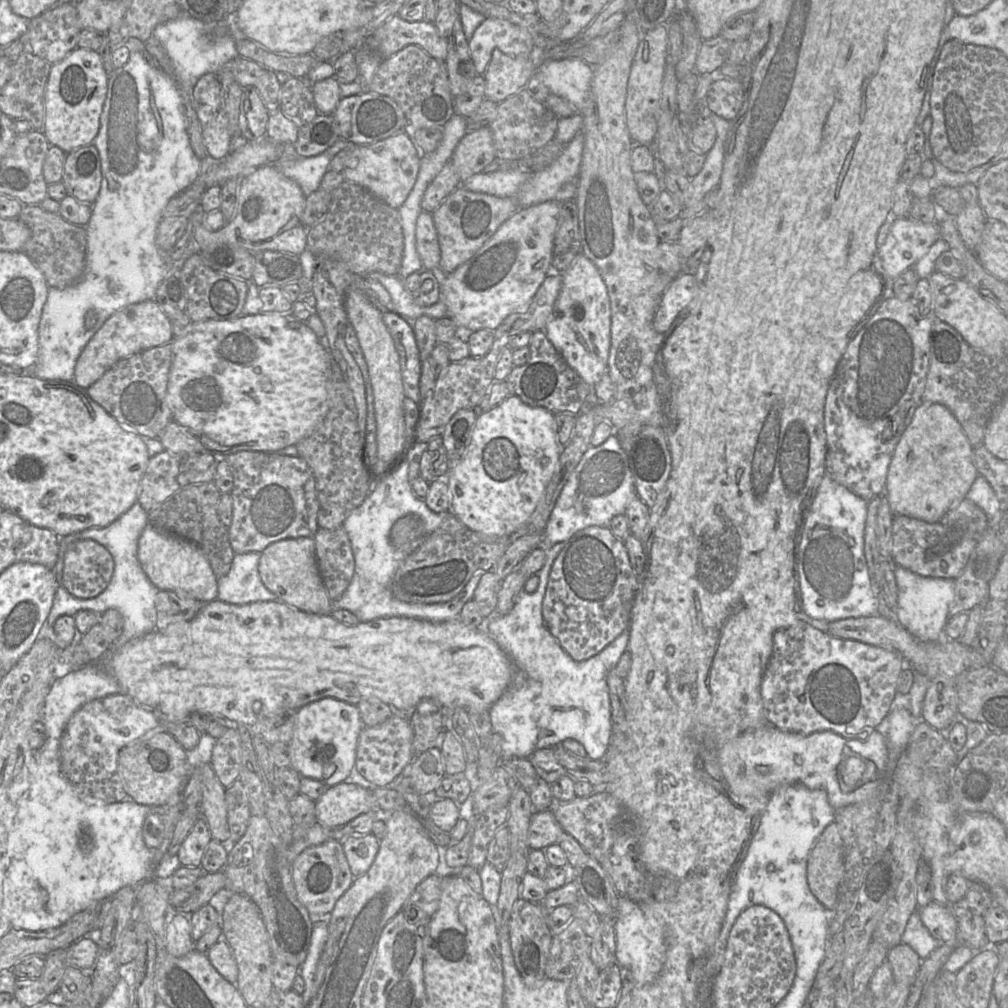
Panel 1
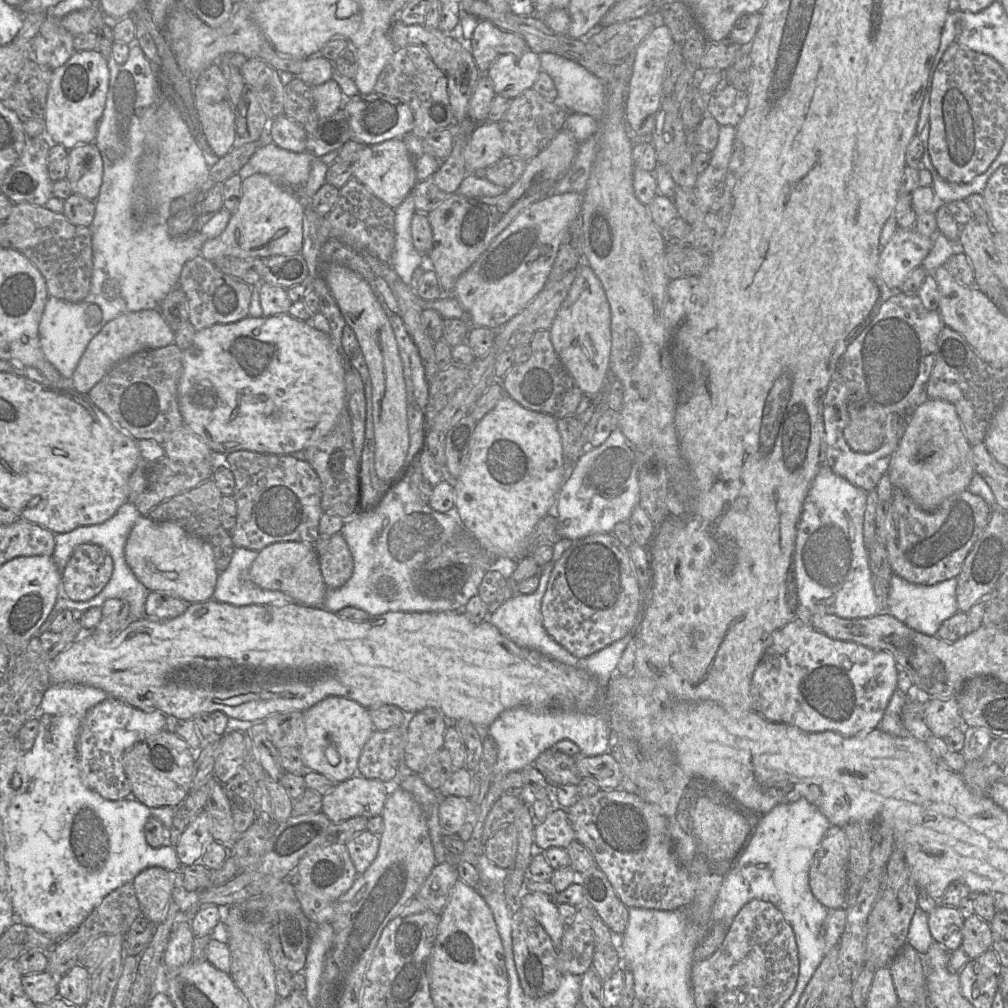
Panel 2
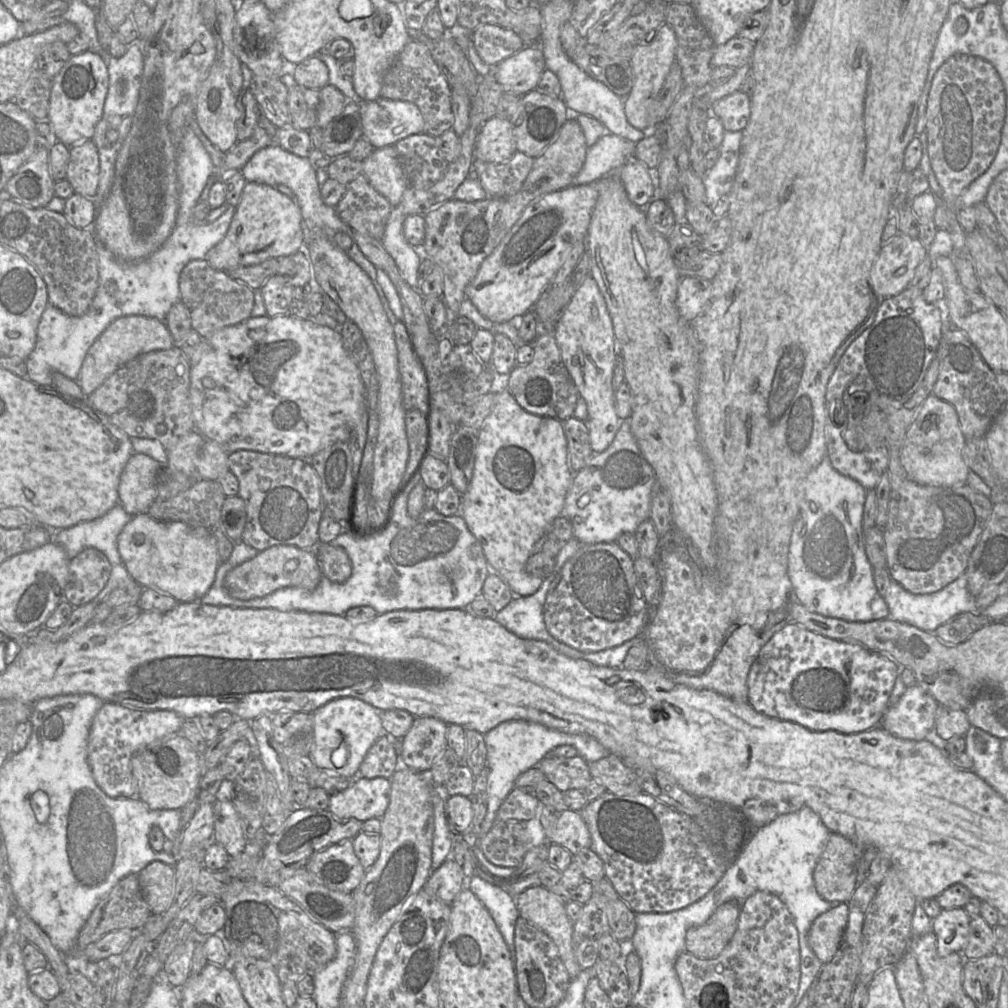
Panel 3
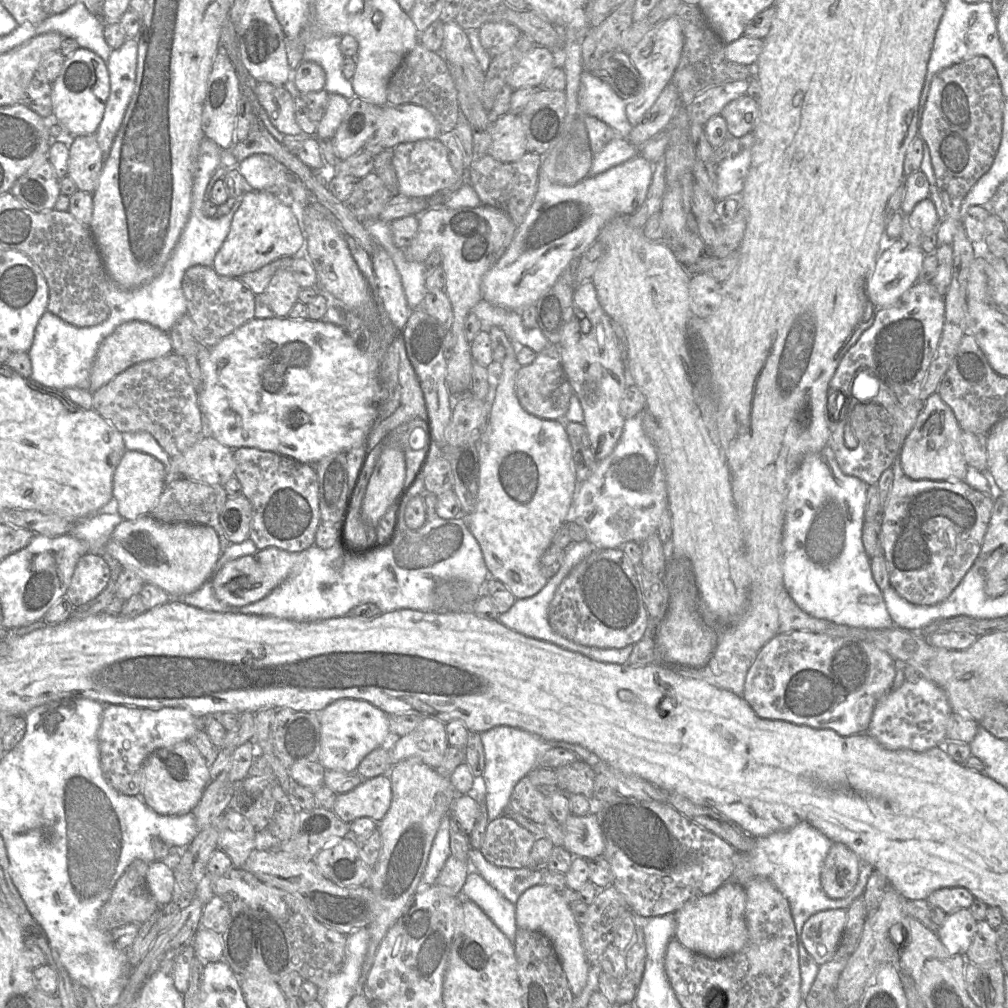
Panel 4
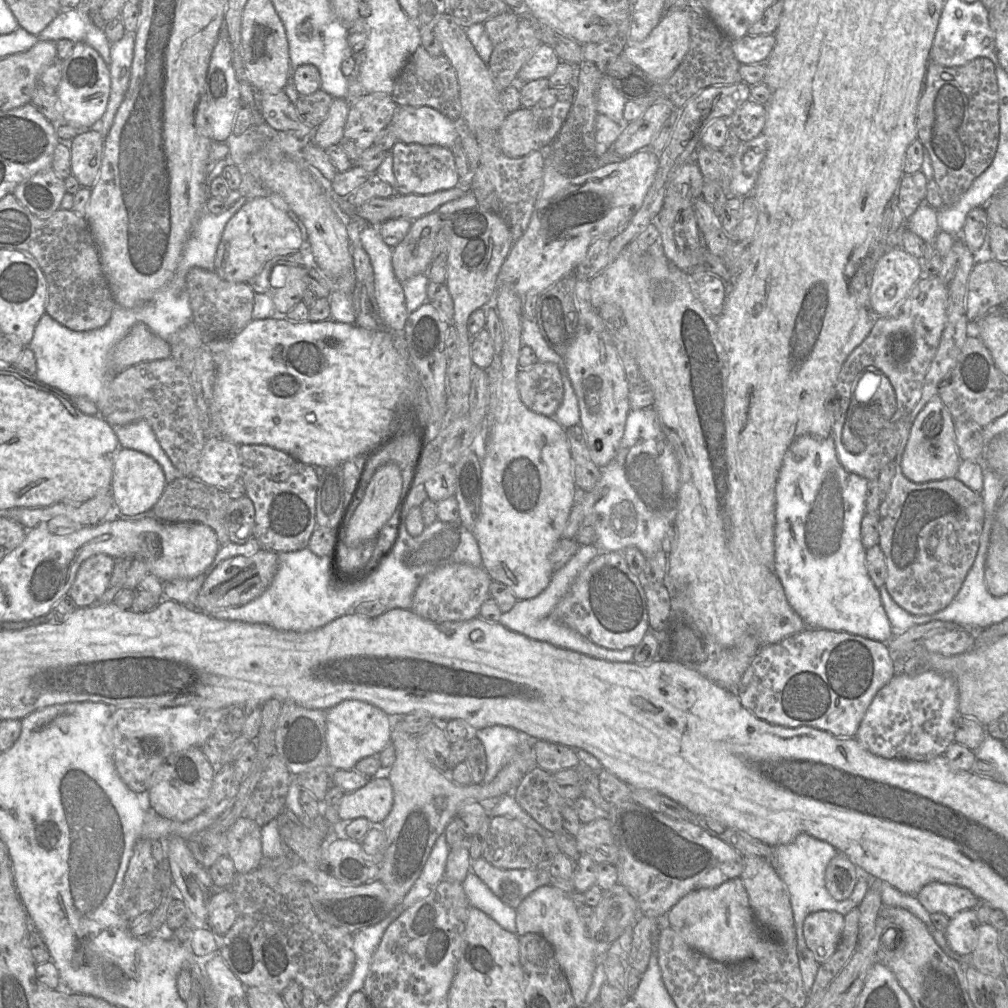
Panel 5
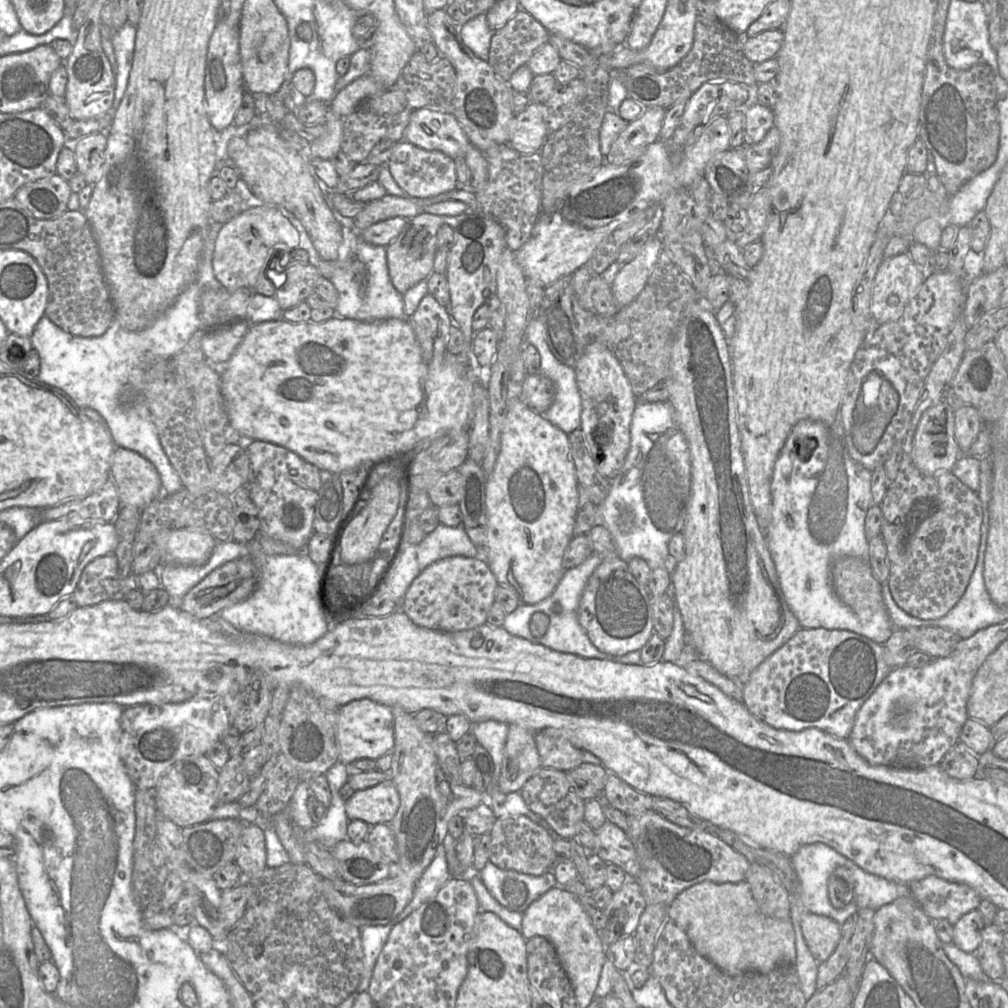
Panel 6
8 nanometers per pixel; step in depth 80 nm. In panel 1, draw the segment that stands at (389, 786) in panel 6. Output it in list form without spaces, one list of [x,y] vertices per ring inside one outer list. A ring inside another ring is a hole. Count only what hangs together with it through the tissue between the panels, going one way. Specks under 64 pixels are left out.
[[[347,781],[330,786],[315,800],[315,819],[328,828],[342,826],[360,814],[371,811],[377,811],[371,791]]]

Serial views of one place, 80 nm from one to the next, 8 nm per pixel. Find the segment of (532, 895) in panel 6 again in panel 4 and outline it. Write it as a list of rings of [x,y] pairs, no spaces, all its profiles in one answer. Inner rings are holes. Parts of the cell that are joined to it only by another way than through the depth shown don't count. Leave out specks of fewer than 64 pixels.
[[[470,849],[468,861],[472,870],[514,905],[527,889],[544,884],[542,871],[495,866],[488,862],[478,849]]]

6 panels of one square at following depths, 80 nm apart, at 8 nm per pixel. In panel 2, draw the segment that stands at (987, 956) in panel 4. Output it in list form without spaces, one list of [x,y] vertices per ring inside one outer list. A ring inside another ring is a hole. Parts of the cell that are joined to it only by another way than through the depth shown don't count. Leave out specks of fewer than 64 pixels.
[[[974,913],[964,920],[961,932],[961,947],[970,959],[976,958],[991,949],[993,935],[990,925],[977,914]]]

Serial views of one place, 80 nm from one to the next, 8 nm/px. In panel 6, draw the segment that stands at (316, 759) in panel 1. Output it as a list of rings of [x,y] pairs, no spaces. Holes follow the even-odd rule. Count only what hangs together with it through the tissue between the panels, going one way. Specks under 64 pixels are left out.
[[[369,698],[353,700],[340,706],[336,738],[339,746],[339,761],[346,765],[362,758],[376,760],[392,752],[394,748],[394,714],[392,707]]]

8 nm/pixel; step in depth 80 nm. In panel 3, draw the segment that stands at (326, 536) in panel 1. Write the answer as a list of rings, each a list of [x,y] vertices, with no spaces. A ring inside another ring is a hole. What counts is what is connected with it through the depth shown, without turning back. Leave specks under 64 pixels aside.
[[[318,543],[315,547],[322,575],[330,581],[343,583],[351,576],[352,566],[345,550],[330,543]]]

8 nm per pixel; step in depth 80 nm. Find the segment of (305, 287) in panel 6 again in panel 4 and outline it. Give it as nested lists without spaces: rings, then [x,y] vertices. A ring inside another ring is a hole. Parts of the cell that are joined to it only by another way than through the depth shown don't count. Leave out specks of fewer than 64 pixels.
[[[289,269],[286,272],[276,271],[264,291],[268,305],[275,316],[288,317],[289,312],[298,301],[300,289],[300,285]]]

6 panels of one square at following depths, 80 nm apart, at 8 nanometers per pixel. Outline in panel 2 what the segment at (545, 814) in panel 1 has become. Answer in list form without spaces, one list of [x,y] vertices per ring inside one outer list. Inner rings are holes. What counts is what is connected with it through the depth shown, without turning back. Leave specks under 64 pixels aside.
[[[558,807],[553,809],[547,816],[546,820],[535,827],[534,845],[538,851],[546,851],[550,847],[566,848],[572,841],[576,840],[574,830],[570,824],[567,810]]]

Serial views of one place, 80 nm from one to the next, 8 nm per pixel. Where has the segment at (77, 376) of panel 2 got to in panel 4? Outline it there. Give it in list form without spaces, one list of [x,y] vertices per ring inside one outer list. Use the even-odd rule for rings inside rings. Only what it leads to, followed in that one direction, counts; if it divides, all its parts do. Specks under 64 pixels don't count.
[[[128,321],[119,325],[100,344],[91,374],[90,389],[94,393],[129,367],[147,360],[164,357],[172,353],[172,342],[167,332],[142,321]]]

